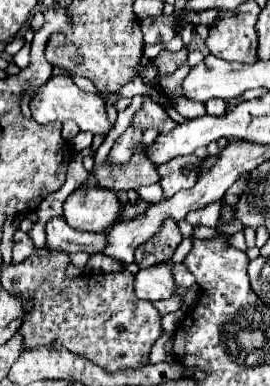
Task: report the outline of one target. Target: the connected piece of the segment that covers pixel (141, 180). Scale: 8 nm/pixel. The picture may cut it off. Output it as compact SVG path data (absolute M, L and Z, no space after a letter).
M137 146L137 148L127 164L105 162L101 168L97 168L95 176L99 180L99 186L119 192L119 190L137 190L141 186L157 184L159 182L159 174L155 170L157 166L155 164L151 166L151 162L145 158L147 146Z

